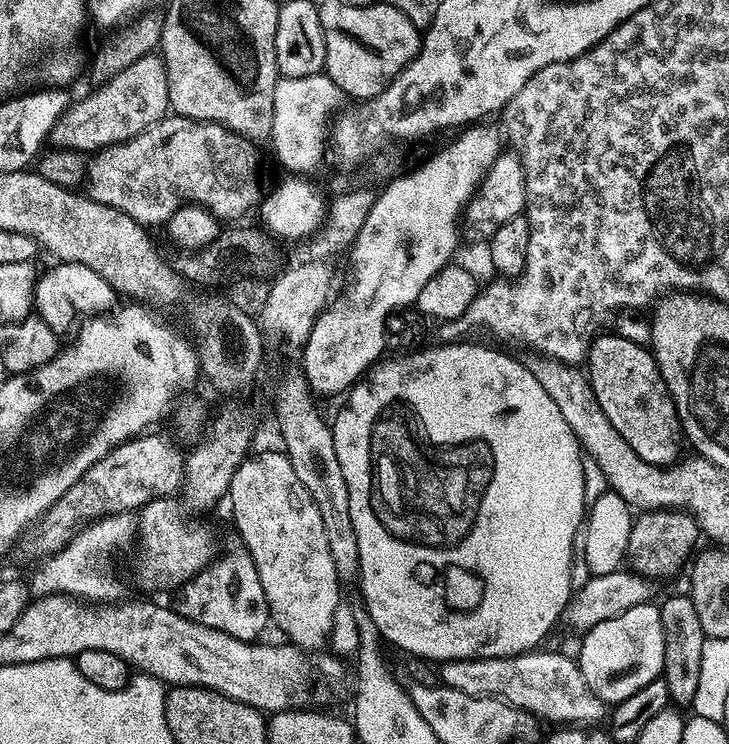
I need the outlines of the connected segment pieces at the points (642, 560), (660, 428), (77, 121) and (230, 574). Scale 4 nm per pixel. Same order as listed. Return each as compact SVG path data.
M657 508L641 511L632 521L628 539L627 563L631 571L639 572L642 576L649 578L666 576L676 571L684 562L686 564L689 561L693 555L692 547L695 546L696 539L701 539L701 536L695 515L687 510Z
M601 334L597 336L595 342L590 346L588 359L586 361L586 375L589 384L592 385L594 394L598 398L598 406L602 406L602 414L610 418L610 426L626 438L630 450L638 454L651 464L661 466L671 466L681 459L680 451L686 448L686 437L684 428L680 425L678 410L666 382L656 365L656 358L647 347L636 345L627 341L617 334Z
M153 54L138 58L138 62L126 66L122 74L110 78L110 82L99 85L85 100L71 105L52 128L53 145L74 148L85 154L95 153L112 144L121 144L142 134L152 124L157 124L169 115L168 71L163 55Z
M247 554L230 556L224 564L220 563L204 568L193 580L183 585L184 597L178 603L180 615L195 624L230 634L239 640L255 641L263 637L260 635L264 627L269 627L270 613L252 557Z

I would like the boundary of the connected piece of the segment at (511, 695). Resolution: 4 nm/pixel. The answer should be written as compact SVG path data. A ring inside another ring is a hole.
M559 650L544 651L481 660L446 660L439 665L438 680L441 685L462 690L462 694L495 696L519 708L521 713L533 712L544 720L553 720L556 726L599 725L596 723L609 715L610 708L586 686L579 663L571 656L563 656Z

